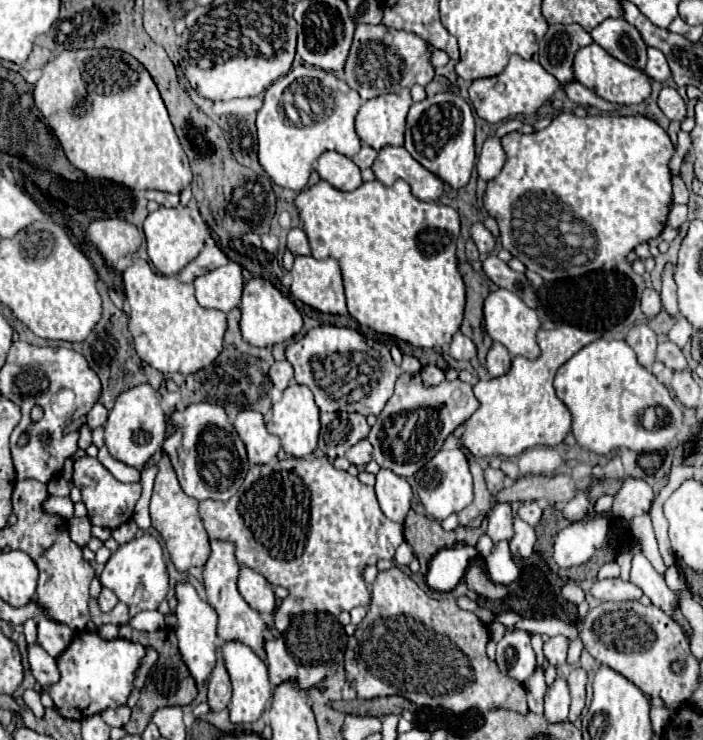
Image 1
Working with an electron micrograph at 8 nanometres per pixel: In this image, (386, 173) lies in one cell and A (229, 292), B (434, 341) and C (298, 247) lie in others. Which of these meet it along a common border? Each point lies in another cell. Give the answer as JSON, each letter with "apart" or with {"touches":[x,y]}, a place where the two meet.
{"A":"apart","B":{"touches":[409,187]},"C":"apart"}

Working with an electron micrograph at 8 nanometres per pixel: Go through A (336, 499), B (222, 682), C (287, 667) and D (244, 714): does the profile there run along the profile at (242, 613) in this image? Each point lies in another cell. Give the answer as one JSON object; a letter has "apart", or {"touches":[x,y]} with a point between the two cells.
{"A":{"touches":[231,543]},"B":"apart","C":{"touches":[263,646]},"D":{"touches":[245,645]}}

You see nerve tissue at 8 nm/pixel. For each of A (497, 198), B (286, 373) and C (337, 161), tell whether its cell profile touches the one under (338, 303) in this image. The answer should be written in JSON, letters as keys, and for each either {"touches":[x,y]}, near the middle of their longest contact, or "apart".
{"A":"apart","B":"apart","C":"apart"}

